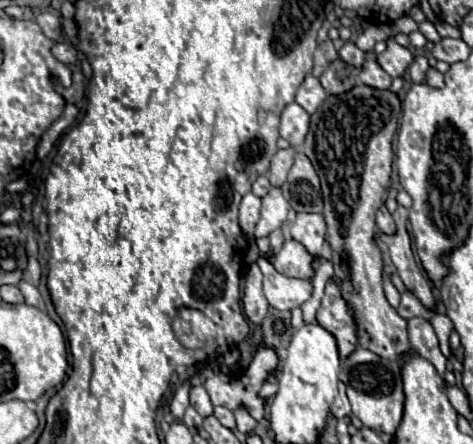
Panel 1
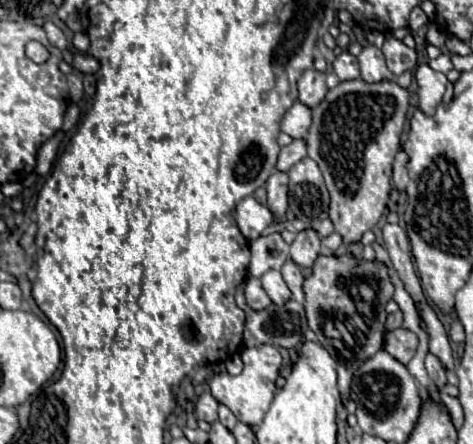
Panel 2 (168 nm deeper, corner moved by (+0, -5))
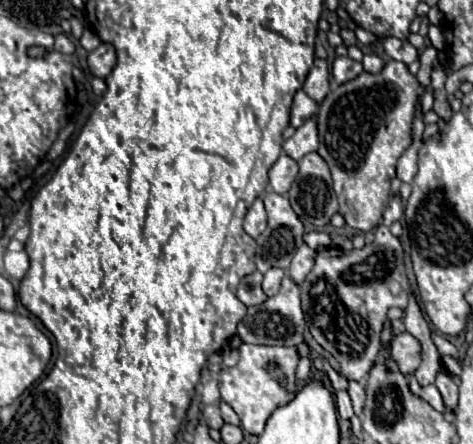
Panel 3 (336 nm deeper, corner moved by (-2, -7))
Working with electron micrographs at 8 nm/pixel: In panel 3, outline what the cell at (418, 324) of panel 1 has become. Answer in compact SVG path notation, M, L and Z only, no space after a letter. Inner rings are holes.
M441 370L441 372L437 374L435 386L439 388L439 392L441 392L441 396L443 396L445 408L447 408L447 410L455 410L455 408L457 408L457 386L455 386L455 382L451 380L451 376L449 376L445 370Z

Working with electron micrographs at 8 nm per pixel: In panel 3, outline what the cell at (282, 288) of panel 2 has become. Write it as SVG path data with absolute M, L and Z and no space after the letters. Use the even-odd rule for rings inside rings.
M271 268L263 274L263 292L267 296L275 296L279 292L279 286L281 286L281 280L285 276L285 270L281 268Z

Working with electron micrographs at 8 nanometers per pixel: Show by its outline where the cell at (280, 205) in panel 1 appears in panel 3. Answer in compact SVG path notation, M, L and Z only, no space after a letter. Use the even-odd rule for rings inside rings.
M281 154L279 160L269 170L269 184L277 194L287 194L291 182L295 180L299 172L299 166L295 160L291 160L287 154Z

